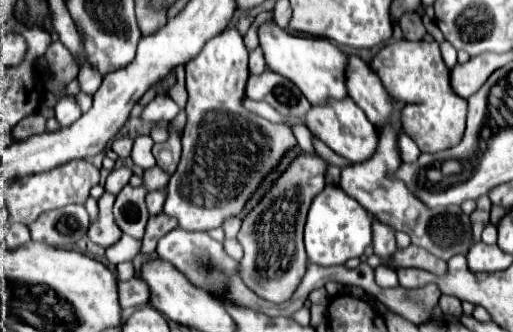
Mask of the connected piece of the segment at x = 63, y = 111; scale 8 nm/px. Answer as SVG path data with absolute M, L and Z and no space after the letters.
M66 97L66 99L62 99L62 101L56 105L54 113L56 113L56 119L60 121L62 127L72 125L72 123L82 115L80 109L78 109L78 105L76 105L76 101L74 101L74 97Z

